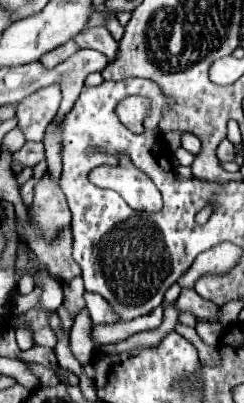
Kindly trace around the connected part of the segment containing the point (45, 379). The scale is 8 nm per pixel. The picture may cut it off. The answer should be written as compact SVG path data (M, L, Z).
M29 365L29 369L39 377L41 385L57 385L59 383L55 371L51 371L51 369L43 367L43 365Z

